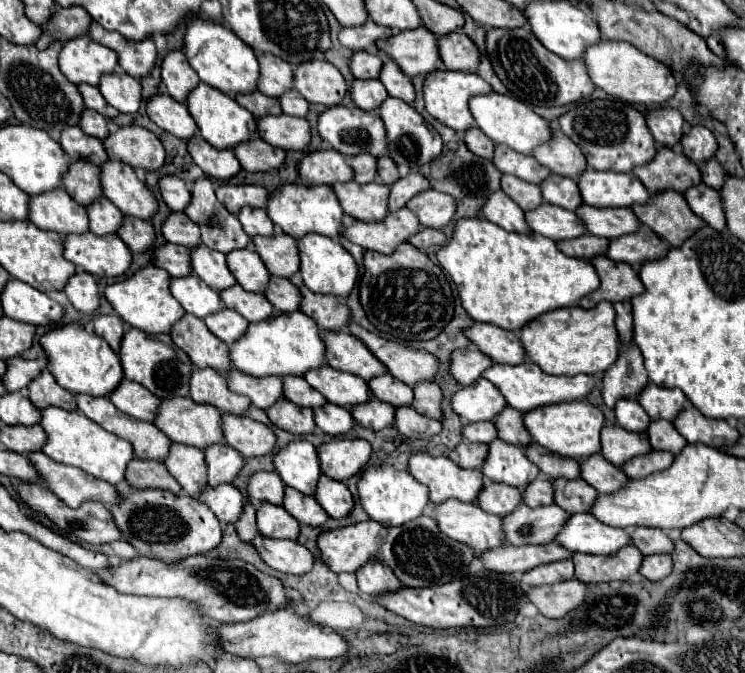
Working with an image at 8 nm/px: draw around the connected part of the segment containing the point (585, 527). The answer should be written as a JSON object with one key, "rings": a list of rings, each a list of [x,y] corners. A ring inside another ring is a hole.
{"rings":[[[577,513],[567,519],[563,531],[555,535],[555,543],[571,553],[613,555],[621,547],[629,545],[627,529],[615,529],[599,523],[589,513]]]}

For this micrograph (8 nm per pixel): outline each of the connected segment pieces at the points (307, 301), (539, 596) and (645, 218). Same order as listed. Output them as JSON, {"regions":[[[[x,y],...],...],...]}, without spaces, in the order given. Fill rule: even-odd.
{"regions":[[[[299,287],[301,291],[301,303],[299,311],[311,317],[321,331],[339,331],[345,329],[351,321],[351,313],[343,299],[331,299],[331,295],[315,295],[313,291],[307,291],[307,287]]],[[[571,579],[551,587],[529,587],[527,599],[539,609],[541,615],[559,619],[585,601],[585,591],[587,587],[581,581]]],[[[667,191],[667,195],[651,195],[647,203],[631,207],[643,225],[649,225],[671,247],[679,247],[691,233],[705,223],[687,205],[683,195]]]]}

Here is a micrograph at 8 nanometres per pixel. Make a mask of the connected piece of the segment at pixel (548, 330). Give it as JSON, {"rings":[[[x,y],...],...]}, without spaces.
{"rings":[[[603,301],[593,309],[581,307],[563,307],[527,323],[519,331],[527,359],[539,365],[549,375],[577,375],[577,373],[603,373],[609,369],[619,355],[619,333],[615,329],[615,311],[613,305]]]}

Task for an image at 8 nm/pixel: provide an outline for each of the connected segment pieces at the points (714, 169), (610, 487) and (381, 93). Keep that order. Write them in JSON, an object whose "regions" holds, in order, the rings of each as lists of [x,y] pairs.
{"regions":[[[[711,157],[703,167],[701,167],[701,175],[703,175],[703,183],[713,187],[713,189],[721,189],[723,181],[725,181],[725,171],[723,167],[717,163],[715,157]]],[[[601,453],[591,455],[591,459],[579,461],[579,465],[583,467],[581,479],[587,481],[593,489],[597,489],[597,493],[617,491],[623,485],[623,481],[629,479],[619,467],[607,463]]],[[[355,79],[353,85],[349,87],[349,95],[353,99],[353,103],[359,107],[359,109],[377,109],[389,95],[383,87],[383,83],[379,83],[379,79]]]]}

